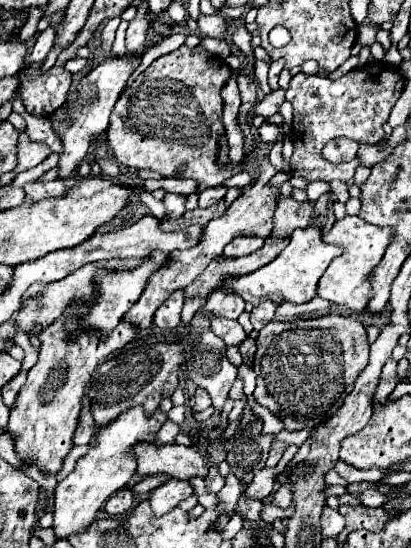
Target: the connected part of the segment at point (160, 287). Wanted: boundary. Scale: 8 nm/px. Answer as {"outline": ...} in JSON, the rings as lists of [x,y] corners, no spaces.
{"outline":[[[267,156],[261,160],[261,170],[257,180],[253,182],[251,188],[247,188],[231,206],[229,210],[219,216],[213,218],[207,226],[205,226],[205,234],[201,234],[201,242],[197,242],[197,246],[187,248],[187,250],[175,250],[169,254],[169,262],[161,268],[155,270],[149,276],[149,282],[145,286],[145,292],[141,294],[141,298],[137,300],[137,304],[125,314],[123,320],[137,324],[141,330],[151,326],[153,314],[159,308],[159,304],[163,304],[167,300],[167,296],[171,296],[175,290],[189,286],[207,266],[211,260],[215,260],[217,256],[223,254],[223,248],[237,236],[261,236],[261,238],[269,238],[271,230],[273,230],[273,210],[279,202],[279,188],[271,188],[269,180],[277,174],[279,170],[273,168],[271,164],[267,164]]]}

